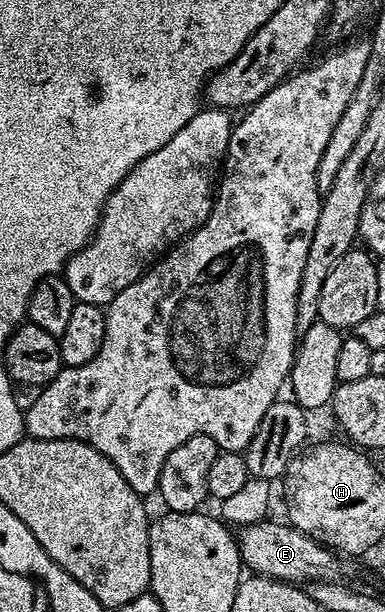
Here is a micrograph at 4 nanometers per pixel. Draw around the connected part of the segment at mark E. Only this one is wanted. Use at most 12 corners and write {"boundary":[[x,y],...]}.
{"boundary":[[287,521],[239,528],[240,562],[303,585],[339,580],[337,552]]}

